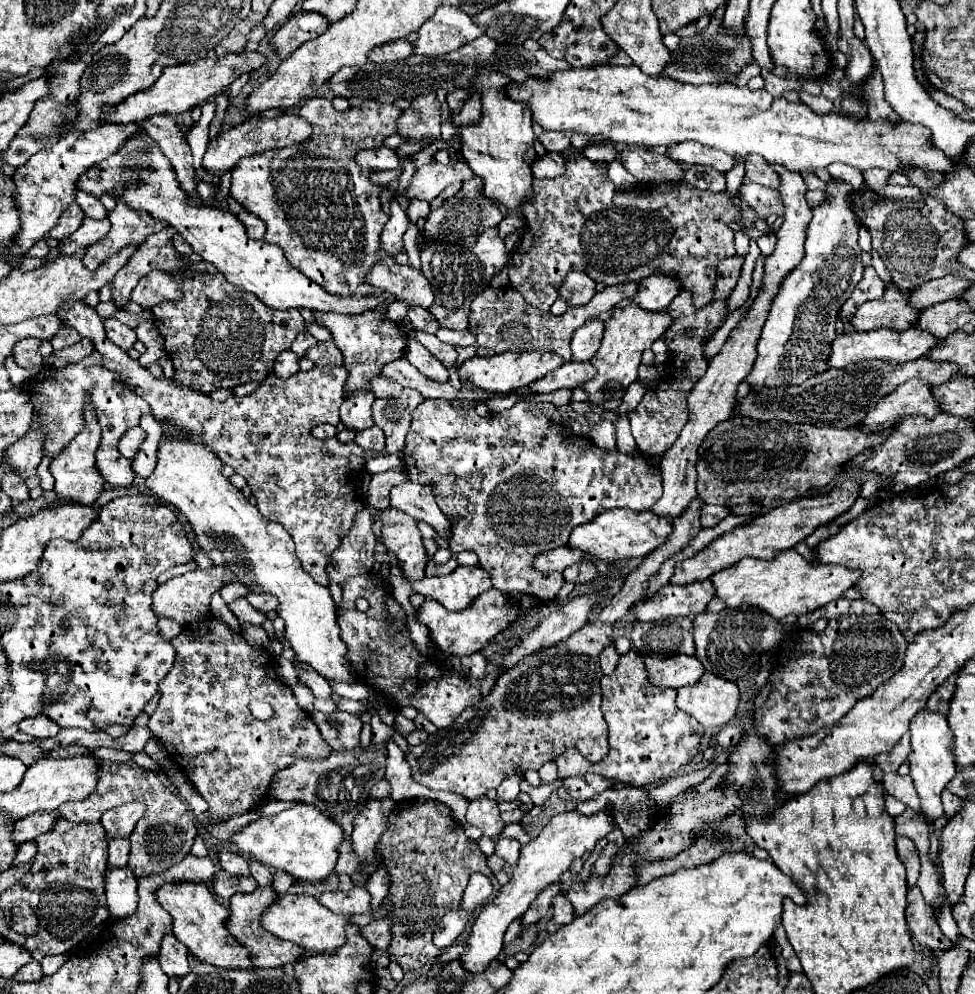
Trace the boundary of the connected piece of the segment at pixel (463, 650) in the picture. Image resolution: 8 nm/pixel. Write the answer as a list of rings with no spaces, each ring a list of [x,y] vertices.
[[[490,588],[460,612],[450,612],[436,600],[426,600],[422,608],[418,608],[416,618],[430,630],[430,640],[438,650],[452,656],[466,656],[472,652],[480,652],[488,642],[494,640],[496,634],[500,634],[512,620],[516,620],[518,608],[510,604],[510,598],[506,594]]]

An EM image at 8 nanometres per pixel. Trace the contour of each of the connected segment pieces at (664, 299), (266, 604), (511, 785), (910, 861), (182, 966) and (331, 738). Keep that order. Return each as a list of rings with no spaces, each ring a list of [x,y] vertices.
[[[654,274],[652,278],[644,278],[638,284],[638,290],[630,298],[630,302],[648,312],[664,312],[668,304],[678,296],[678,292],[680,282],[676,282],[676,278],[664,278],[662,274]]]
[[[248,594],[246,598],[248,598],[248,602],[250,602],[256,610],[260,610],[260,612],[264,612],[264,614],[274,612],[276,606],[278,606],[278,600],[276,600],[274,596],[270,596],[270,594]]]
[[[512,776],[512,778],[506,778],[500,786],[498,786],[498,798],[500,800],[508,800],[508,802],[514,802],[518,800],[518,794],[520,794],[520,782],[522,776]]]
[[[898,836],[896,838],[896,850],[898,856],[902,860],[902,864],[906,866],[906,876],[908,876],[908,886],[914,886],[918,882],[920,876],[920,856],[918,850],[914,846],[914,842],[906,836]]]
[[[166,934],[162,940],[162,948],[158,954],[160,966],[164,968],[164,972],[168,976],[178,976],[182,978],[184,974],[188,974],[190,964],[188,964],[188,948],[176,940],[174,934]]]
[[[334,710],[332,714],[314,712],[312,720],[332,750],[358,750],[360,748],[362,722],[358,716]]]

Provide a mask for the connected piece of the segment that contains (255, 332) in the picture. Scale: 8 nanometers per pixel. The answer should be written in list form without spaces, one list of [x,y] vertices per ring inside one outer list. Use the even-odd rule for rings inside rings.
[[[178,270],[170,274],[182,286],[184,298],[178,302],[164,300],[152,308],[152,314],[160,334],[166,340],[164,342],[166,354],[174,362],[174,380],[182,382],[184,386],[192,386],[194,390],[200,392],[212,392],[218,388],[234,388],[250,380],[264,380],[266,376],[270,376],[278,354],[288,350],[294,338],[306,330],[304,318],[296,308],[272,310],[264,302],[260,302],[254,294],[248,294],[246,290],[228,284],[228,280],[220,272],[206,274],[194,270]]]

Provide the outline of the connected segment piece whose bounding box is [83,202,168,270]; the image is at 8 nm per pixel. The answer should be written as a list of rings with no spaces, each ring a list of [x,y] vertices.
[[[118,202],[114,212],[108,214],[112,228],[102,242],[92,244],[84,252],[83,264],[88,270],[96,270],[102,266],[112,254],[120,252],[126,246],[138,248],[146,242],[150,234],[158,234],[168,224],[154,220],[150,214],[144,214],[140,210],[132,210],[124,206],[124,202]]]

